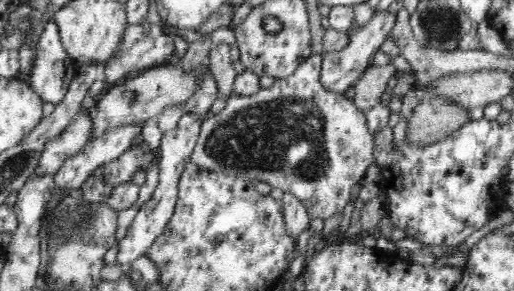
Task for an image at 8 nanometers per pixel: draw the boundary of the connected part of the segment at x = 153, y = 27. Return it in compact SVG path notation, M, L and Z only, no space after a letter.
M148 20L130 24L120 46L120 60L106 68L107 86L117 84L121 78L129 77L129 71L144 70L159 65L174 56L174 35L164 34L162 28Z

